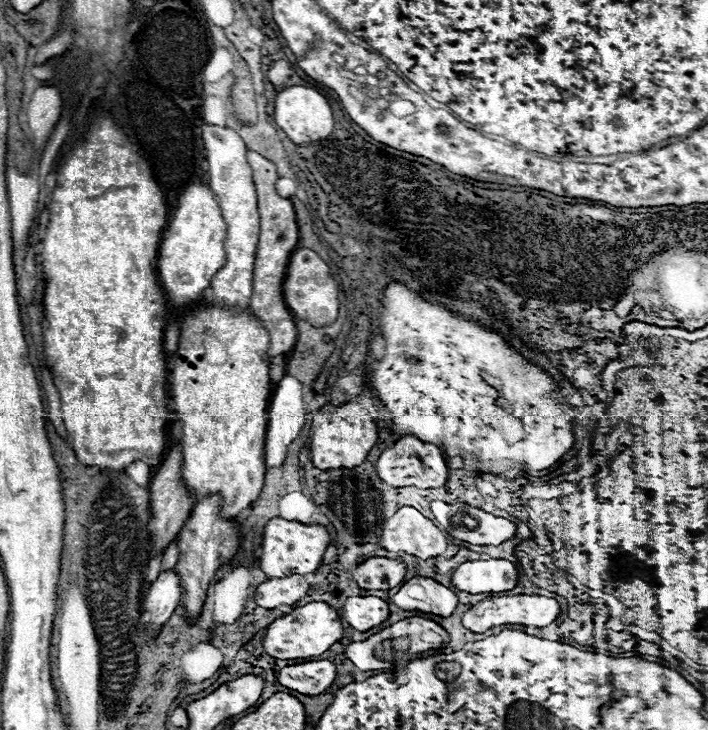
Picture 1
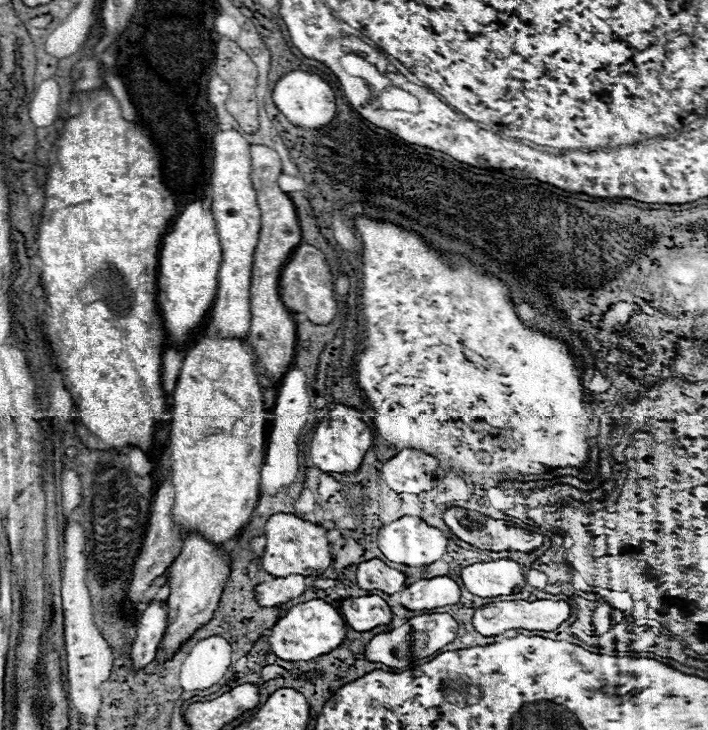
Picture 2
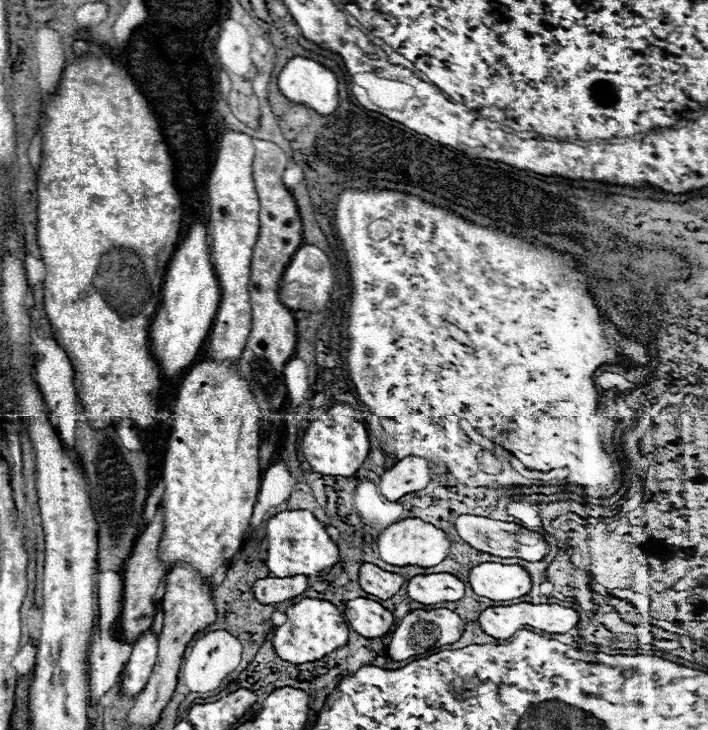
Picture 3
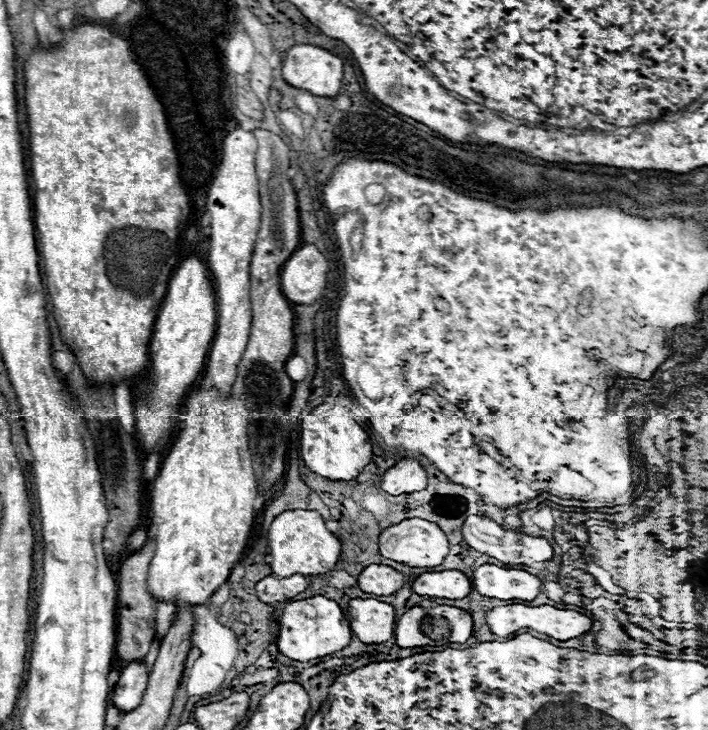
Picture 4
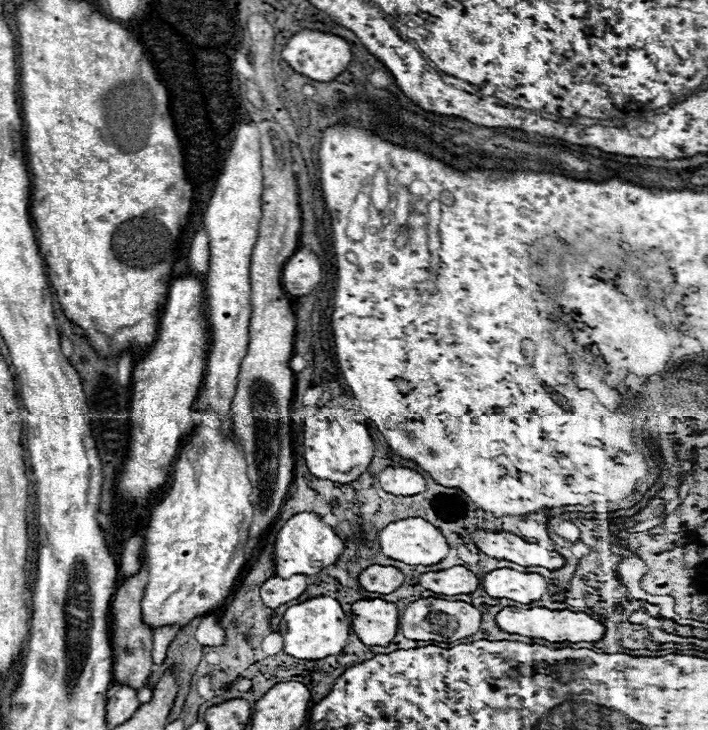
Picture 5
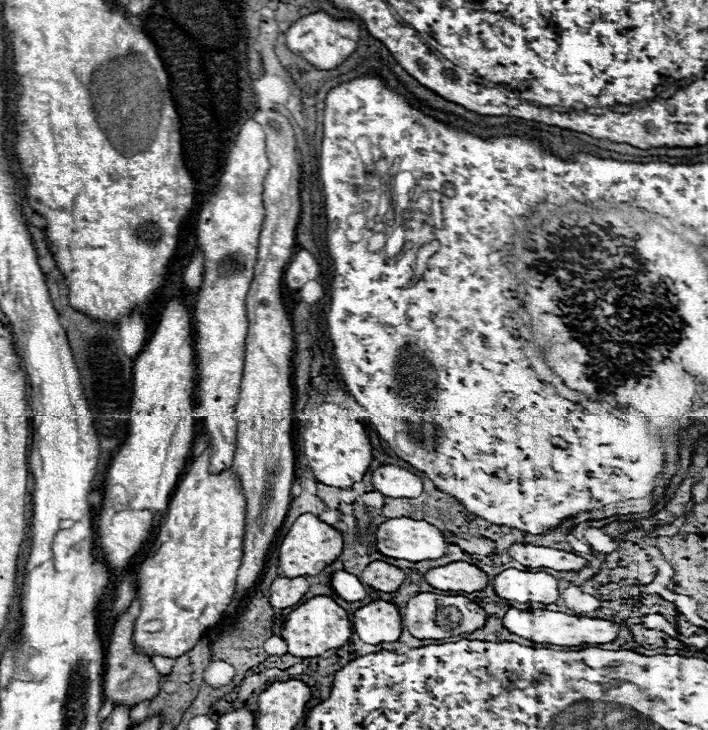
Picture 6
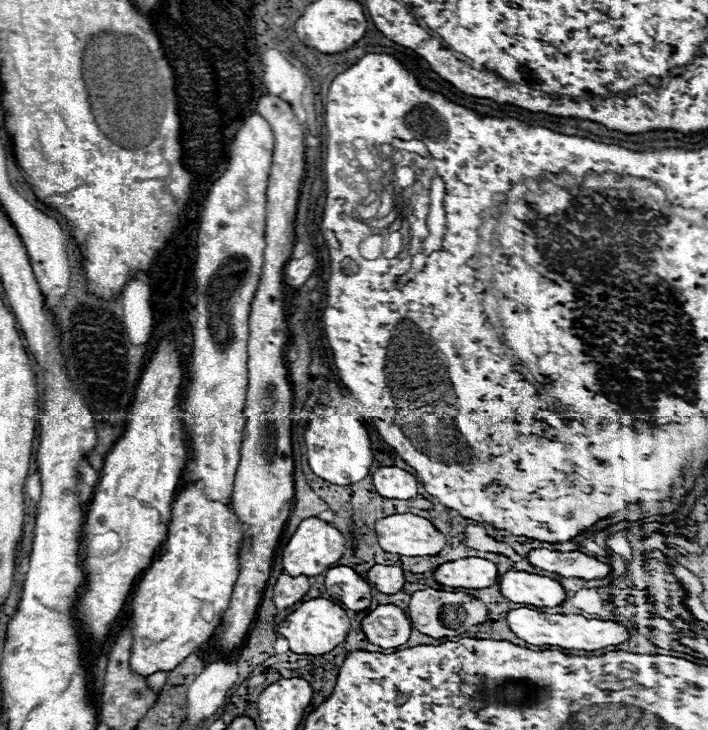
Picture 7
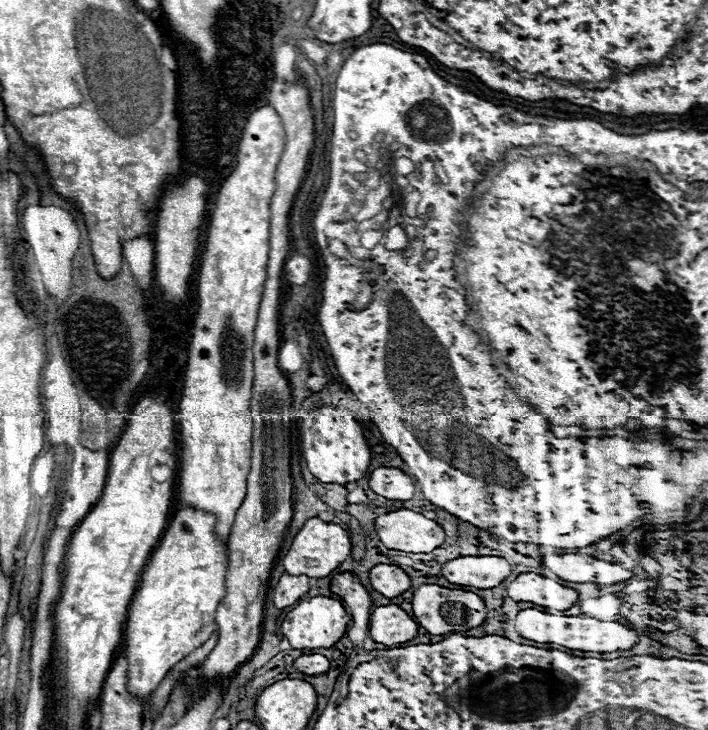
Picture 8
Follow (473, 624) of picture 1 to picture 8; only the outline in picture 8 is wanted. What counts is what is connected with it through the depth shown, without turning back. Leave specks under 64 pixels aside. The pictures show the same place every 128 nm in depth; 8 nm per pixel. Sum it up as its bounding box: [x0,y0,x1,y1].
[514,608,638,652]

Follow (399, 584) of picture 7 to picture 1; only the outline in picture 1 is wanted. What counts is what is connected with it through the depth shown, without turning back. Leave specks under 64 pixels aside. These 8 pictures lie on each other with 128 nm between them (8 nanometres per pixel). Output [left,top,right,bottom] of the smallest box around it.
[352,556,406,590]

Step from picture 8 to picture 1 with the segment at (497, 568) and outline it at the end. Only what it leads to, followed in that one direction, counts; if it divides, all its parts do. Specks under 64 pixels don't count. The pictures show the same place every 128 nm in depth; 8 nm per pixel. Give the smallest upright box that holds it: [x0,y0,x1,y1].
[392,576,458,616]

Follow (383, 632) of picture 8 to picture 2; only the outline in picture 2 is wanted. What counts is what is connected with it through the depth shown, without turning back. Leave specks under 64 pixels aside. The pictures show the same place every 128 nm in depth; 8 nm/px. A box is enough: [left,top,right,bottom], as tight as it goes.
[340,596,392,632]

